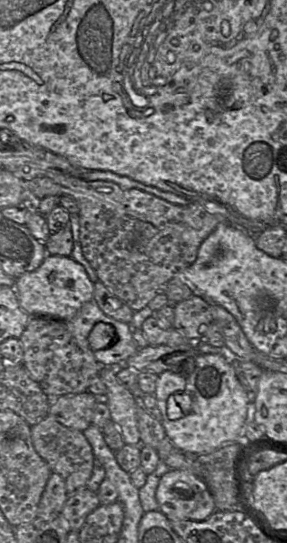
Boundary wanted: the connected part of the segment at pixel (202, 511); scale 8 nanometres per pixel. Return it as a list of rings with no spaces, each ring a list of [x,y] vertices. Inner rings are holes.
[[[172,469],[164,474],[156,490],[159,510],[172,520],[204,521],[215,511],[205,482],[188,470]]]

